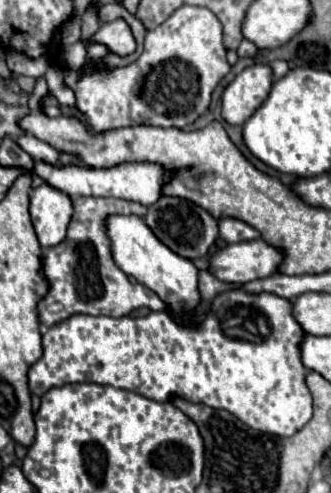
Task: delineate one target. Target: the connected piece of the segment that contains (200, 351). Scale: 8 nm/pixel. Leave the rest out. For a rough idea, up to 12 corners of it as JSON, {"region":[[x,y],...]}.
{"region":[[217,295],[45,331],[29,389],[179,395],[291,437],[313,415],[289,299]]}

